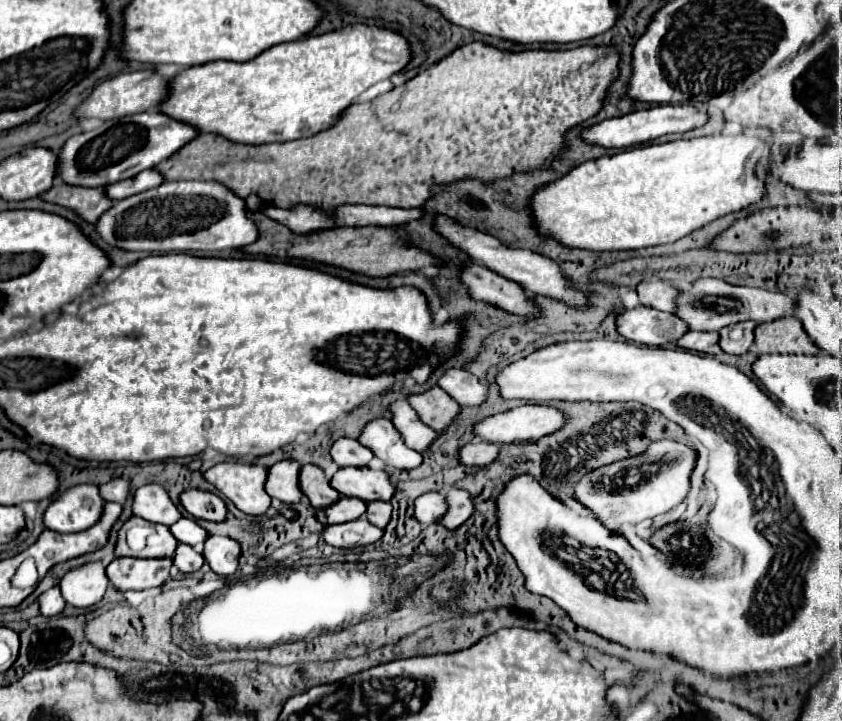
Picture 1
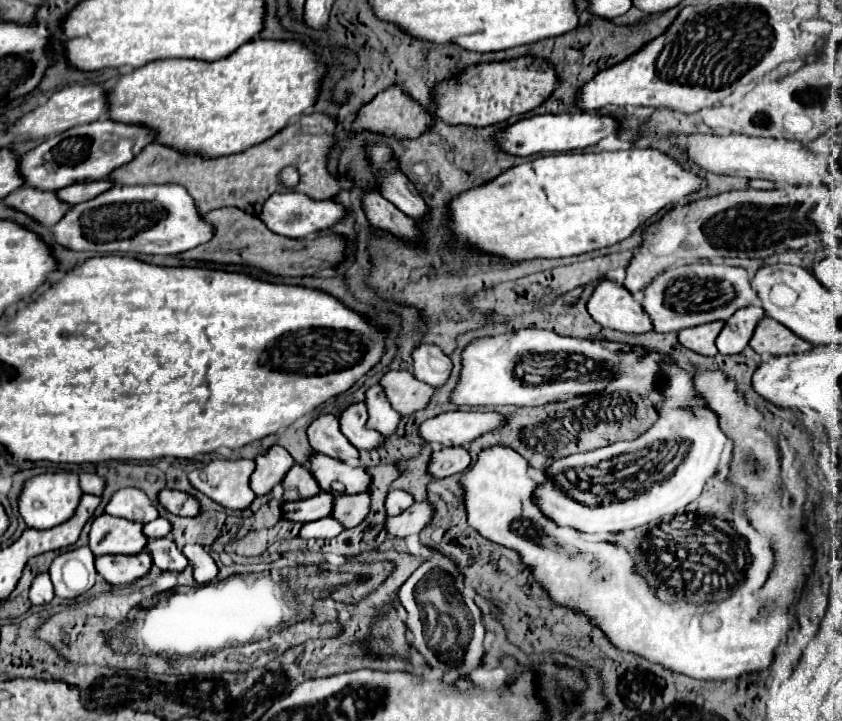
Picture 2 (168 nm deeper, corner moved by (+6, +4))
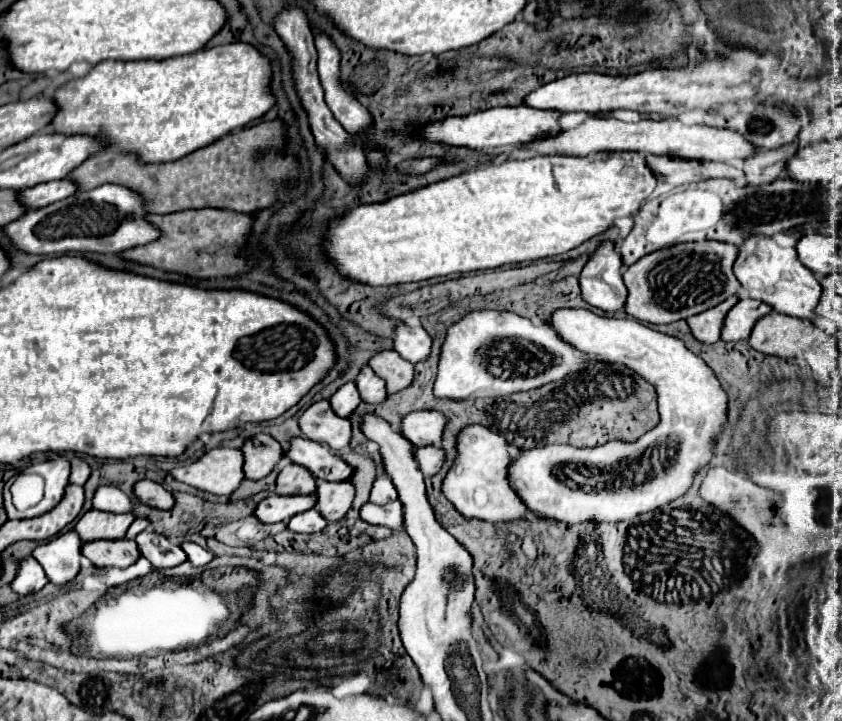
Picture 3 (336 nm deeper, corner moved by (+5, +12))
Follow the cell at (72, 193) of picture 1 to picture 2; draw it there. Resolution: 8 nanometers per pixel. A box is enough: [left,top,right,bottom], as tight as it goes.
[4,186,72,226]

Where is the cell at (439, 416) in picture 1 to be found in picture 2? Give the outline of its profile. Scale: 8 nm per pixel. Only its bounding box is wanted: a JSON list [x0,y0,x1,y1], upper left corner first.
[380,370,434,416]

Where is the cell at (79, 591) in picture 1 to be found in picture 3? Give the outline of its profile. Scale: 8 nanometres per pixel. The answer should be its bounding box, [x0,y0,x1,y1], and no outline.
[31,530,81,586]

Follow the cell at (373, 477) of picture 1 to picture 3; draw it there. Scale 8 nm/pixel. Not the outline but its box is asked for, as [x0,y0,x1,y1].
[285,438,353,480]

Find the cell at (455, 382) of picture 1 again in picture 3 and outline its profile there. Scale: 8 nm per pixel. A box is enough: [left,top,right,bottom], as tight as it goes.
[393,322,431,364]

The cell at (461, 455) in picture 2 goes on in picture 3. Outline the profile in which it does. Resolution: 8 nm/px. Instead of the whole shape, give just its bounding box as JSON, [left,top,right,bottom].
[413,446,445,474]

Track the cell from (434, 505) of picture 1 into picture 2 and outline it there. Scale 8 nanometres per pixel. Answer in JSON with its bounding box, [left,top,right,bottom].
[386,490,414,516]

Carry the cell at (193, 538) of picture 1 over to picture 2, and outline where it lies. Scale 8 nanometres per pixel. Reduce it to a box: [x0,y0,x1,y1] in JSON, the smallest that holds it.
[144,518,172,540]

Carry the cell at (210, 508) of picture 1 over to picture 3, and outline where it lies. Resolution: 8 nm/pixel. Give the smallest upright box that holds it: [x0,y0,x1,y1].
[133,480,173,510]

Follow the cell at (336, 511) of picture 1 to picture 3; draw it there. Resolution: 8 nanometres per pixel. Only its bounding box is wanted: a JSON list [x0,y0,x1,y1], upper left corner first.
[255,494,315,524]

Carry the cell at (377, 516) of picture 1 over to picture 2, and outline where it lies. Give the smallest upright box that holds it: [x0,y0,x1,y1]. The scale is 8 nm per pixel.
[332,494,370,528]

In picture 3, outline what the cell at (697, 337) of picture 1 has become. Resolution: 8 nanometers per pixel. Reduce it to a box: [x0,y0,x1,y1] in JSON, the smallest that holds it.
[689,296,739,342]

